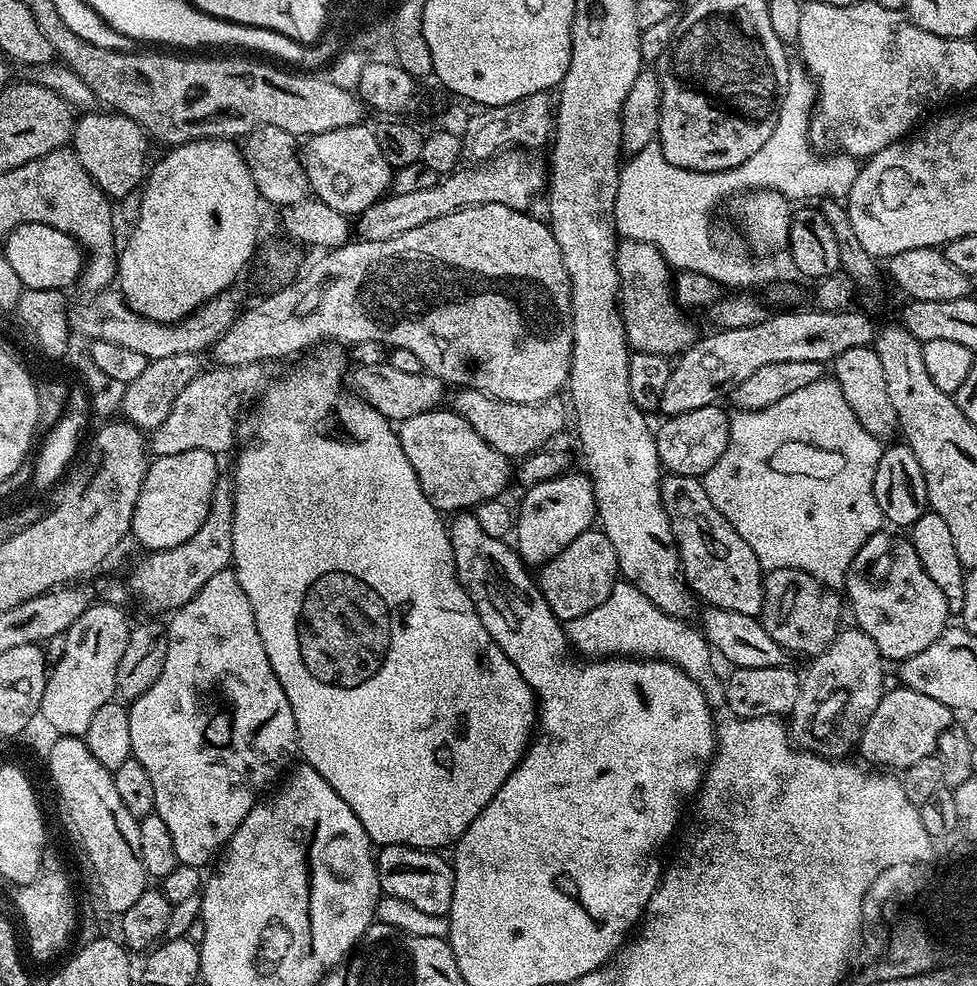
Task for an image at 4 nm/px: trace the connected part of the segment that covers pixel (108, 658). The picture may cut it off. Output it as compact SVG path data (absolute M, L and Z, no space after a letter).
M96 602L68 627L65 635L65 653L59 661L51 665L39 711L46 716L59 735L83 737L86 726L90 726L90 718L94 718L98 706L109 703L116 696L116 671L118 662L122 662L130 631L130 623L128 624L127 618L124 617L124 611L123 607L114 604Z

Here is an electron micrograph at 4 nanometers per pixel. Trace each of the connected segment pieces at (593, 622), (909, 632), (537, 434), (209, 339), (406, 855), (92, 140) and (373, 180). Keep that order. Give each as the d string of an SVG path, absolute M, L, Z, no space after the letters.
M618 582L610 590L606 602L594 606L590 614L582 614L582 618L567 621L564 633L568 636L569 645L575 651L577 648L584 658L651 658L670 662L699 684L709 704L723 705L724 685L721 677L716 677L708 665L710 649L707 643L675 644L672 640L660 640L658 629L644 628L644 608L646 601L642 590L627 582Z
M887 530L876 532L865 544L862 550L854 558L852 565L848 567L846 577L846 600L852 603L852 612L856 615L855 627L865 632L874 640L883 659L890 662L899 662L910 658L914 654L919 654L921 650L926 650L934 638L938 638L944 629L949 627L950 613L946 598L942 598L942 590L926 574L918 554L914 550L911 539L900 536L891 536Z
M460 388L457 393L452 404L450 400L451 411L466 418L466 422L470 422L470 426L474 426L474 430L478 430L478 434L482 434L482 438L486 442L490 442L490 446L494 446L494 450L498 450L503 456L509 458L529 456L532 452L541 451L545 446L551 445L554 434L565 431L564 412L566 416L566 404L565 401L563 404L560 398L543 400L537 404L527 404L526 402L506 402L502 398L494 398L490 394L479 392L473 388Z
M116 290L93 292L70 308L71 331L78 337L85 336L85 341L101 340L115 342L118 346L126 346L126 350L134 350L150 360L158 358L174 358L178 354L202 354L206 352L216 339L236 320L242 311L242 303L231 291L222 292L214 300L203 304L201 308L177 320L175 324L163 324L157 320L146 318L125 304L123 296Z
M386 844L375 853L376 877L384 896L410 902L422 914L447 917L454 898L454 874L451 863L439 851L412 848L409 844Z
M88 110L81 116L84 117L75 121L70 148L75 152L78 162L82 162L86 174L90 174L93 184L97 184L116 202L132 191L135 193L146 179L148 144L150 145L148 133L140 127L137 120L111 110Z
M363 123L307 137L302 148L302 159L308 186L315 199L338 210L342 215L355 218L393 187L394 170L382 158L373 129Z

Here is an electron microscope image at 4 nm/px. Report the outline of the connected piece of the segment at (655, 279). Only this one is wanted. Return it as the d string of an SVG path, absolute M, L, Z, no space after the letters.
M621 239L616 249L616 265L620 275L620 317L624 319L629 349L676 358L691 348L698 334L676 303L669 260L650 242Z

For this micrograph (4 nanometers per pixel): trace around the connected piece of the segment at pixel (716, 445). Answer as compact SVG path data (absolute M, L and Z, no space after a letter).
M719 403L702 406L698 410L690 410L686 414L669 416L661 428L655 429L656 445L661 469L667 470L674 476L695 476L702 478L722 458L730 438L732 425L729 413L720 409Z

